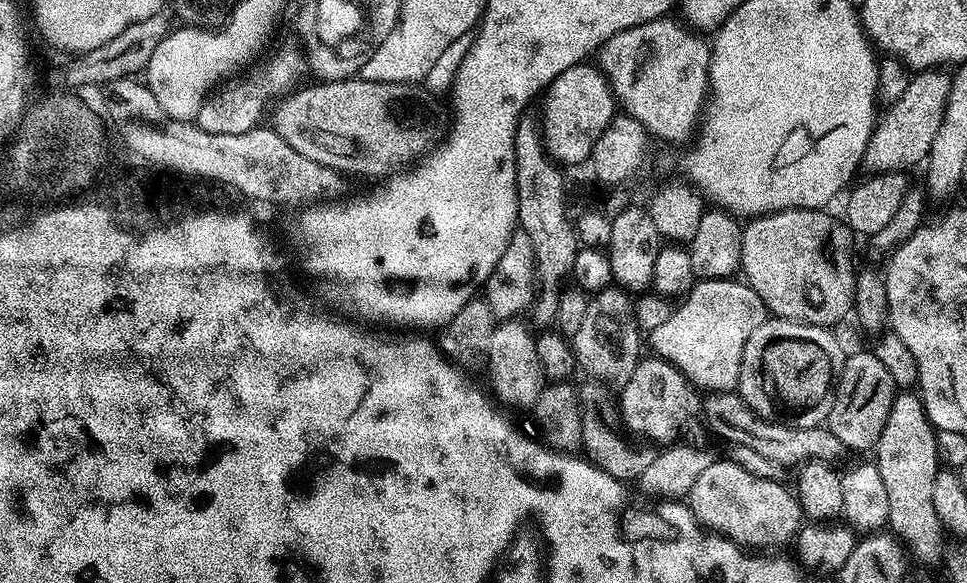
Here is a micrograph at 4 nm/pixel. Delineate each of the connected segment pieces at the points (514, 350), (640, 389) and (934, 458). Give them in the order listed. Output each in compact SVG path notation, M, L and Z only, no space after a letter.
M513 318L497 323L494 334L490 334L486 361L488 360L488 376L492 379L491 391L494 396L496 391L495 399L501 405L509 404L512 408L528 410L544 388L546 377L538 362L536 336L521 320L523 319Z
M655 354L643 357L638 366L634 368L634 373L627 382L621 387L620 408L618 404L618 414L621 423L629 433L644 434L652 441L660 443L660 446L668 446L675 443L680 437L680 430L684 422L691 417L690 410L690 385L685 380L677 368L668 360L664 360Z
M900 390L895 393L889 418L874 449L874 463L878 474L882 474L890 502L887 527L924 566L939 565L946 547L945 529L940 527L938 514L934 514L934 478L942 467L936 434L919 395L912 390Z

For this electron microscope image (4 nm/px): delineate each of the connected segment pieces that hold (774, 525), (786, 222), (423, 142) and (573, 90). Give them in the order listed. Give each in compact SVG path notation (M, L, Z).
M717 458L707 470L694 482L694 486L688 491L686 503L694 515L696 521L710 532L725 536L727 540L733 540L749 550L772 550L775 544L784 544L793 539L802 527L802 513L800 501L791 491L788 492L785 485L778 481L763 480L747 473L735 459L724 460Z
M791 208L785 212L753 216L743 225L740 272L758 294L758 298L762 298L773 317L827 328L836 326L844 315L852 312L852 290L856 285L856 272L852 268L852 256L848 253L848 240L844 237L846 228L839 219L831 220L828 214L827 211L815 208Z
M359 78L315 83L309 88L297 87L280 102L276 113L275 110L271 113L272 120L270 116L271 127L276 133L294 146L302 158L310 158L310 162L318 162L345 177L392 176L410 167L419 156L427 157L441 143L444 116L440 113L439 102L426 89L420 88L424 86L370 82Z
M585 62L570 66L570 70L562 70L558 78L549 84L544 100L544 120L542 116L542 135L548 150L548 155L561 165L580 164L591 157L594 146L600 135L610 126L613 116L617 115L618 105L616 97L612 94L612 87L608 84L607 77L600 71L595 63Z

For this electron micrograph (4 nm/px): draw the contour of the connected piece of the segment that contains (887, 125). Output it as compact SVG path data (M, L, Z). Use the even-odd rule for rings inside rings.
M920 70L913 75L906 94L902 94L898 102L887 105L885 112L888 113L877 119L876 129L864 151L863 167L868 168L869 173L907 173L908 168L927 161L930 146L934 146L934 134L938 134L938 126L942 126L942 114L946 114L951 82L951 75L944 70Z

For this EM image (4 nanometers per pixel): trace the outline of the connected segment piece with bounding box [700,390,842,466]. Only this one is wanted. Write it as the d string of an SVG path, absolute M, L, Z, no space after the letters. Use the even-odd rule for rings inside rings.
M739 391L710 392L701 402L702 419L706 423L709 433L720 440L729 440L738 444L741 449L749 448L763 458L783 466L799 466L806 460L835 461L835 456L842 452L839 441L827 427L791 428L788 424L778 424L774 420L764 420L741 398Z

